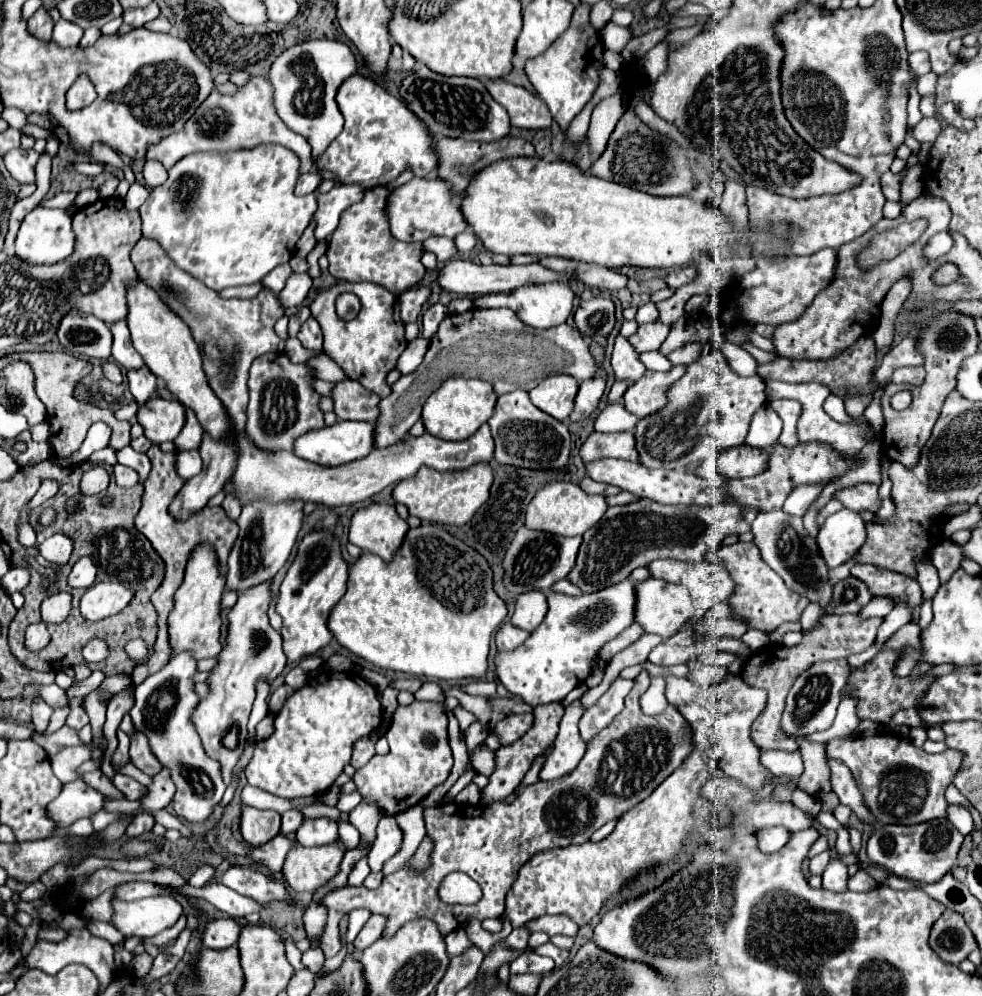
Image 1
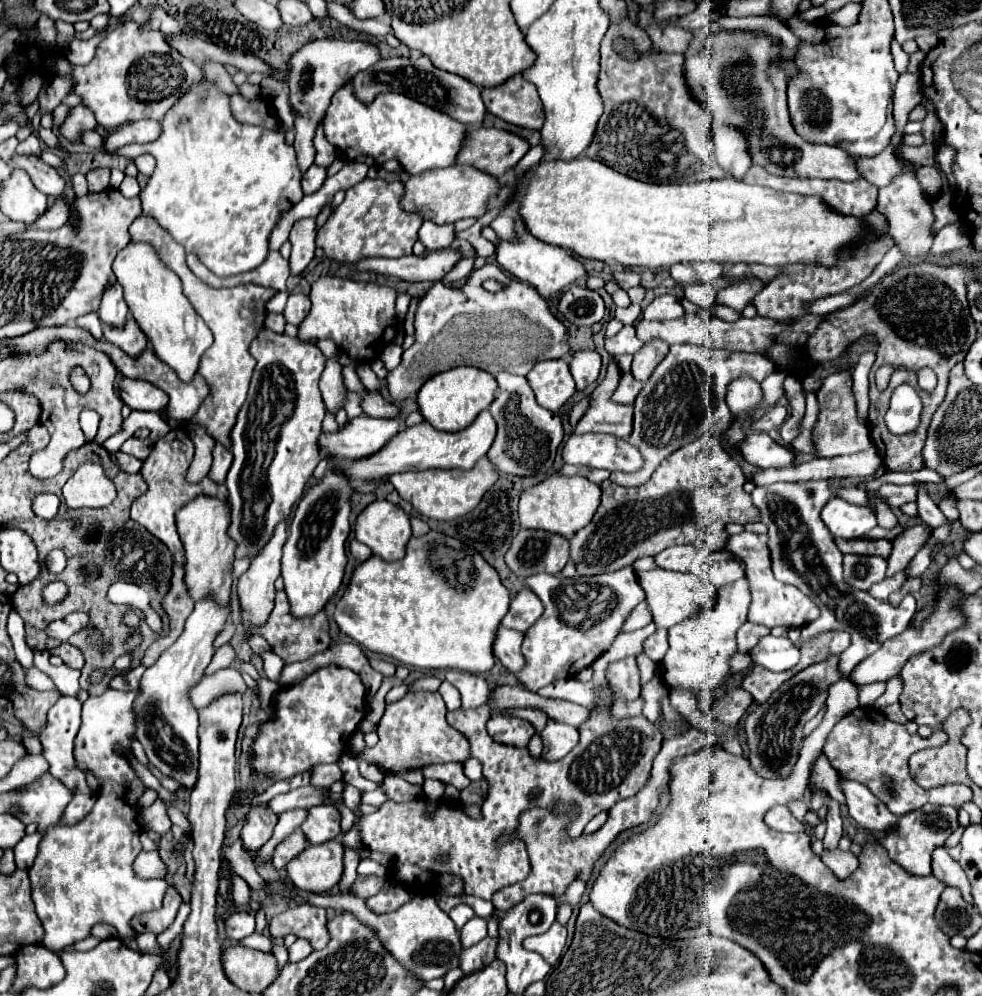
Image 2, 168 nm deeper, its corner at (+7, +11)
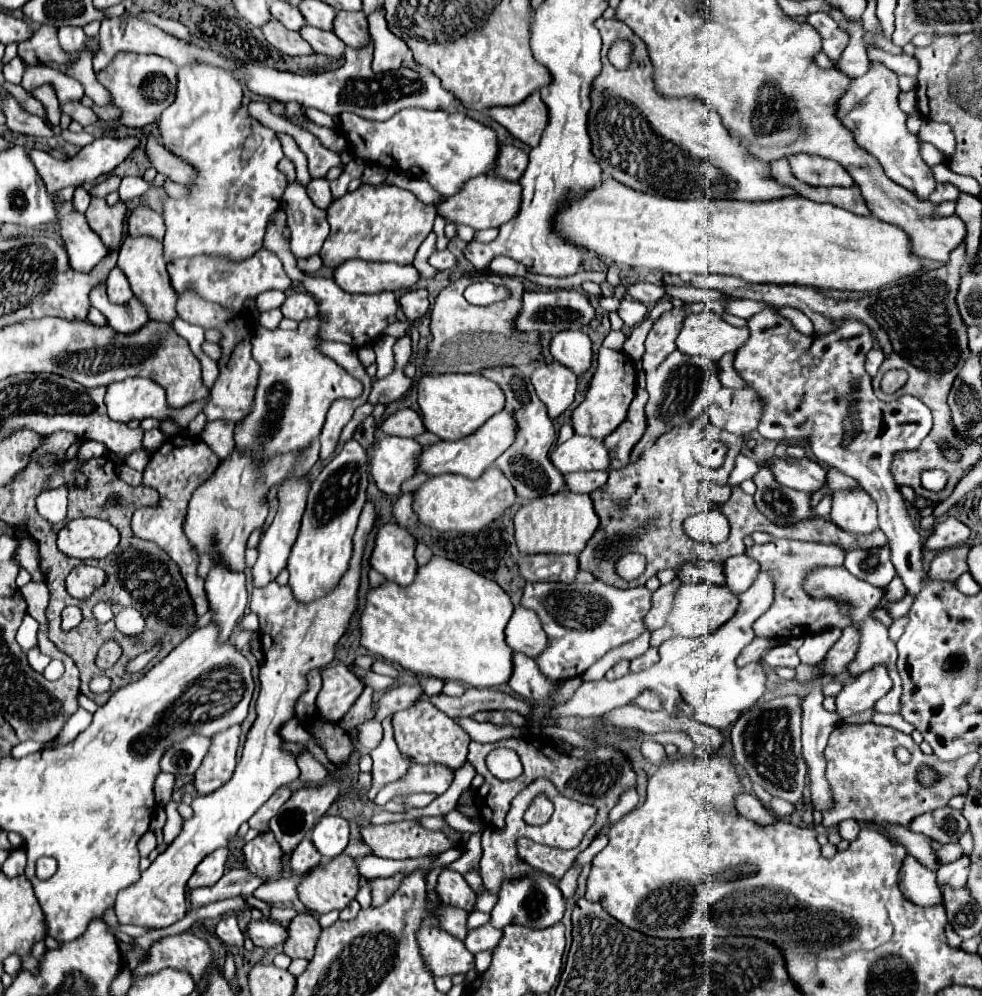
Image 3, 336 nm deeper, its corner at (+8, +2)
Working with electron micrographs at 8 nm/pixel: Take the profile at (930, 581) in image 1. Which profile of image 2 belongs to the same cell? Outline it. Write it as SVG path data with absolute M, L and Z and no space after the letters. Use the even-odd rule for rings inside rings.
M869 496L869 500L877 506L877 524L879 524L881 528L885 528L885 530L893 530L893 528L899 524L899 520L897 520L897 516L891 512L891 508L889 508L887 504L879 502L877 498L871 498L871 496Z

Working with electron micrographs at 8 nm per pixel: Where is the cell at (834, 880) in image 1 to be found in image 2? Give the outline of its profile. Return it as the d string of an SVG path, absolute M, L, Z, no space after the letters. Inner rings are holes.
M827 798L829 814L827 814L827 832L823 838L823 848L825 850L837 850L839 840L841 840L841 816L839 816L839 804L833 798Z

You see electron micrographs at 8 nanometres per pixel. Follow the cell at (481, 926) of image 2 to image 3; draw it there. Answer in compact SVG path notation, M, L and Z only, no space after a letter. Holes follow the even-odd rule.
M482 925L478 929L472 929L466 937L466 949L472 951L472 953L478 953L478 951L490 951L494 949L502 939L502 931L498 931L496 927L490 927L488 925Z

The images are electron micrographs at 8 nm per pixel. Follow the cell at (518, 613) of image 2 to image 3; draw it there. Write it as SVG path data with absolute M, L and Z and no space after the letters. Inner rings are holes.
M518 605L506 627L506 643L510 645L512 651L536 659L546 649L548 643L548 637L540 625L538 615Z

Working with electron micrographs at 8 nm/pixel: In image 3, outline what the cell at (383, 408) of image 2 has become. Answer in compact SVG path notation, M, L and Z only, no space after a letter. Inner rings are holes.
M398 409L380 425L380 429L386 435L396 435L396 437L418 437L420 433L426 431L420 415L412 409Z

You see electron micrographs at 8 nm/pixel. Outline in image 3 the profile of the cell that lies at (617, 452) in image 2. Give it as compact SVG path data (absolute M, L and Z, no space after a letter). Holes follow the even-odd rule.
M574 435L560 447L556 447L550 455L554 467L562 473L574 473L574 471L596 471L596 469L608 469L610 457L608 449L600 439L594 437L580 437Z

